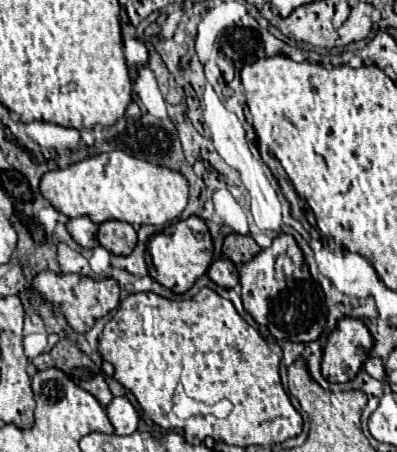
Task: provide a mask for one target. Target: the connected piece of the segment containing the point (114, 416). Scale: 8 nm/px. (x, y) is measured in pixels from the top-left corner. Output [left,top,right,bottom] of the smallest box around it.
[105,397,139,435]

